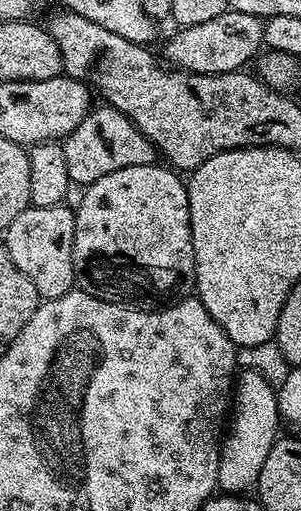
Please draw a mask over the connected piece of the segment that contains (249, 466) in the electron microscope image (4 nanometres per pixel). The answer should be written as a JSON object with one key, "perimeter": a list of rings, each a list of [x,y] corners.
{"perimeter":[[[246,371],[237,376],[232,399],[232,414],[222,440],[218,486],[226,493],[246,493],[249,487],[251,490],[257,484],[260,469],[264,469],[264,461],[268,453],[272,453],[272,445],[280,438],[277,390],[275,384],[270,384],[260,372]]]}

